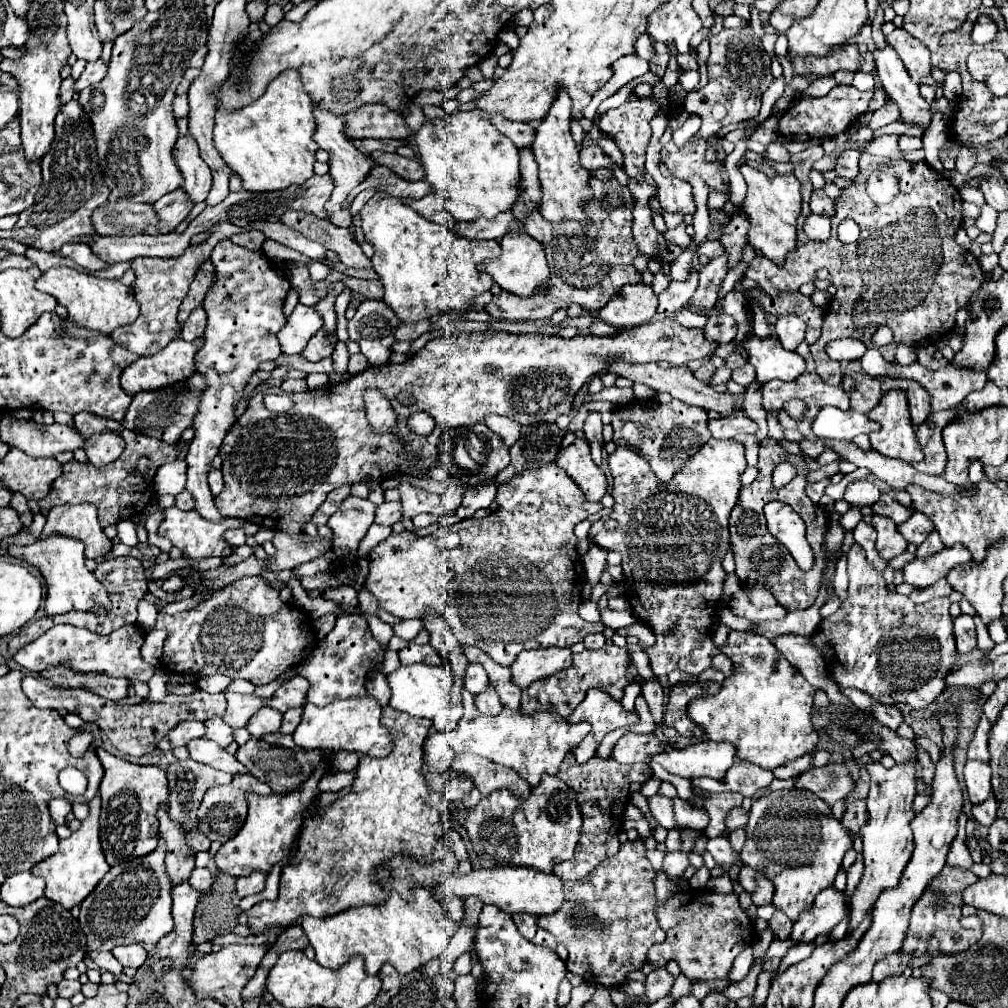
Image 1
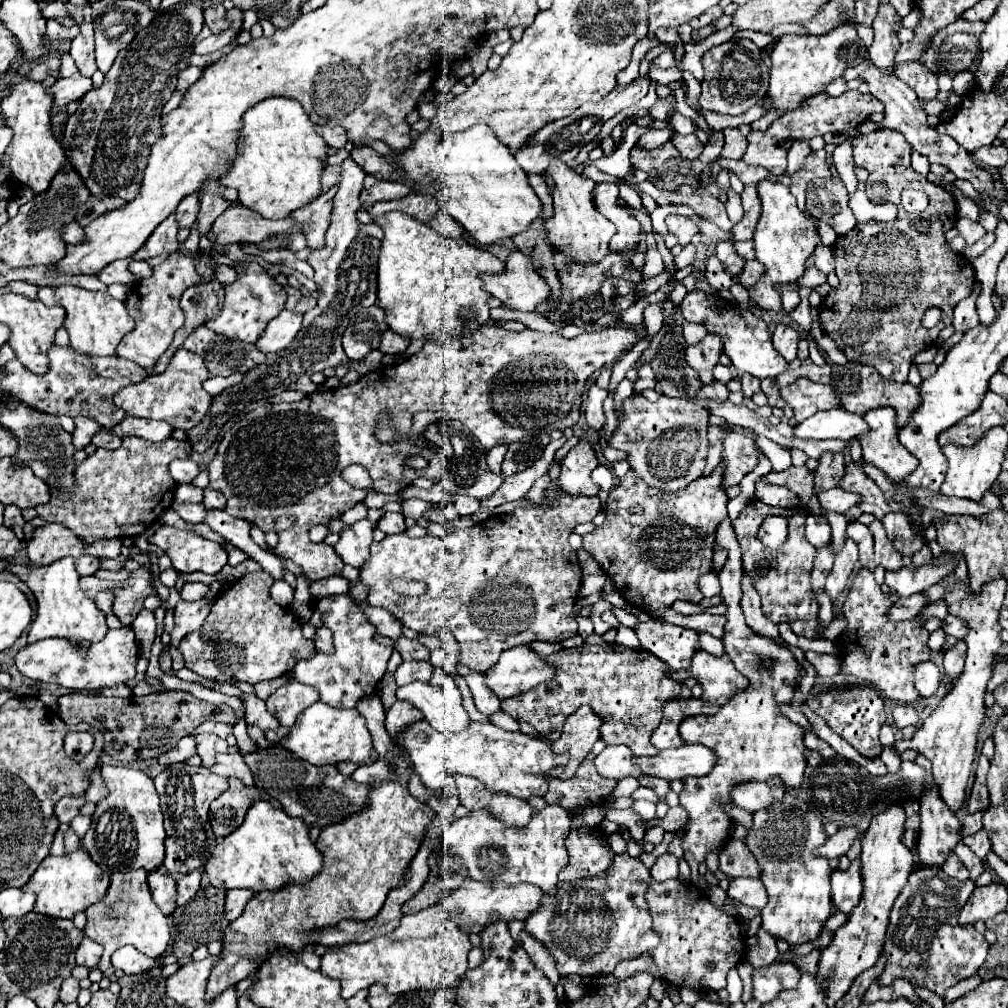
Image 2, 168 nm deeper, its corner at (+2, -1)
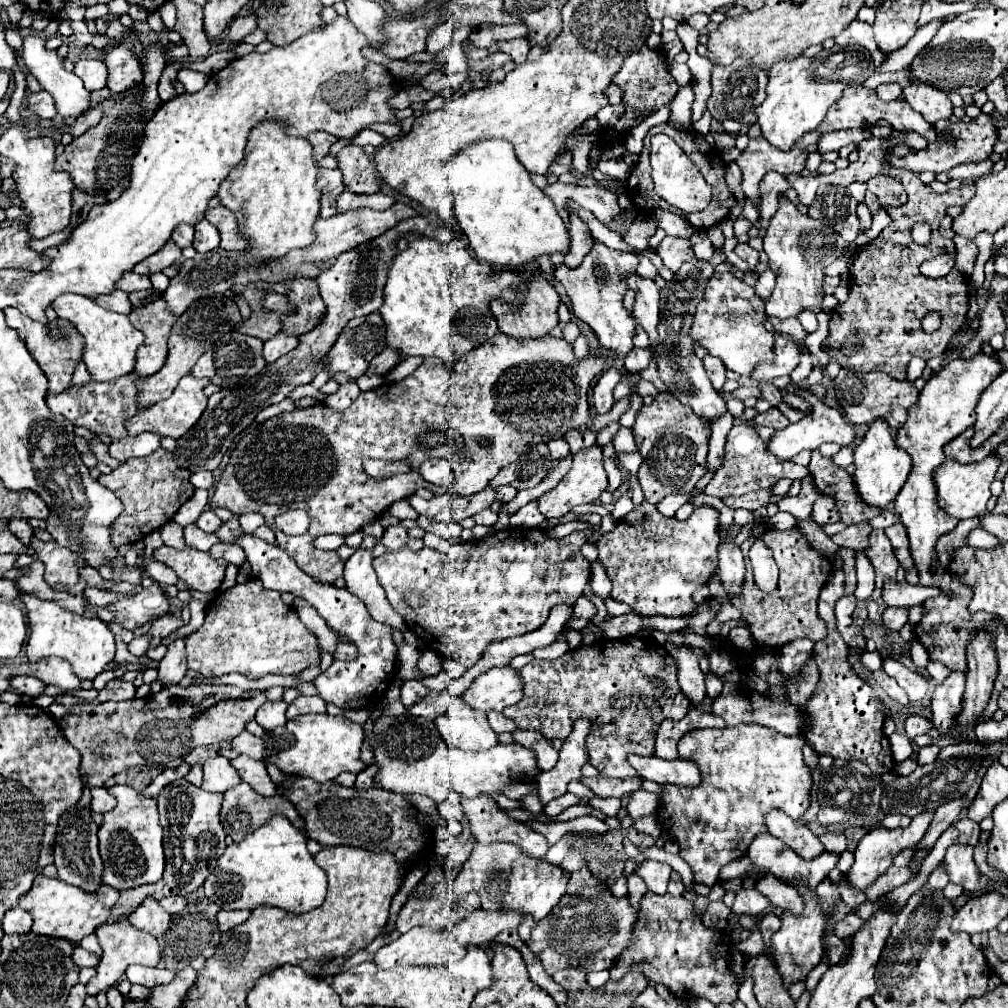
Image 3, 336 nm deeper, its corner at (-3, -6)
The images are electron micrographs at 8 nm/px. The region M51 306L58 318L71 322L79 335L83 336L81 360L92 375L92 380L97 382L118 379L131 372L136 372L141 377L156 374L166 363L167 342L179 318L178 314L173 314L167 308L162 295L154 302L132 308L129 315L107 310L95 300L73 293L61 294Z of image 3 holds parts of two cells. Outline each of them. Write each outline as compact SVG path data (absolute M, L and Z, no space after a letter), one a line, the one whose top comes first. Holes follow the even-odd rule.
M73 293L61 294L51 306L58 318L71 322L79 335L83 336L81 360L92 375L92 380L106 382L135 372L136 352L144 336L131 324L129 315L107 310L95 300Z
M162 295L154 302L132 308L130 322L144 336L136 352L135 372L139 376L152 376L163 368L168 356L167 342L178 318L167 308Z

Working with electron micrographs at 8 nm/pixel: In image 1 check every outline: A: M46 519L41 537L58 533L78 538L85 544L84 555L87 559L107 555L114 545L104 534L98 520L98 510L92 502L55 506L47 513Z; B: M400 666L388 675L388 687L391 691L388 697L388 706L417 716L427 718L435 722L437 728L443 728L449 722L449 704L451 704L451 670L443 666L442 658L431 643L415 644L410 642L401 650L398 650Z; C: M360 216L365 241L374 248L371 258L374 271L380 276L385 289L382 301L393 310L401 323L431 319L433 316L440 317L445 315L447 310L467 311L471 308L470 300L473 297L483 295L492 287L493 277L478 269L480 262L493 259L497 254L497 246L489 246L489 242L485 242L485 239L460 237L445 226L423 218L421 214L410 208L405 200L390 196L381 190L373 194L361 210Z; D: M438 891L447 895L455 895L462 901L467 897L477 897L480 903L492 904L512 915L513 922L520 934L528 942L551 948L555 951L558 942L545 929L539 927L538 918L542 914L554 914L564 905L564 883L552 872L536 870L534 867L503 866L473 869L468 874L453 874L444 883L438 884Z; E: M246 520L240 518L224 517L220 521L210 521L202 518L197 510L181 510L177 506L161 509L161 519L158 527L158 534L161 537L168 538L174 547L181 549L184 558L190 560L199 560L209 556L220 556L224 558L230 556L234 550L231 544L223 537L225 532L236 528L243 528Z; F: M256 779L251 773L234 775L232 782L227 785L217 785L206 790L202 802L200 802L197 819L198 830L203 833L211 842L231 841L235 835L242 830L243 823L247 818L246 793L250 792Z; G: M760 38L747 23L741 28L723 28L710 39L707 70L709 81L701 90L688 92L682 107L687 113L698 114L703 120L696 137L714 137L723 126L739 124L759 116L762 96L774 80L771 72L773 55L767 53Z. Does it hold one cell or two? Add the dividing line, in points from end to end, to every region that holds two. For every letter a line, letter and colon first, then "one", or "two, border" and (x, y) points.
A: one
B: two, border (442, 663), (430, 664), (418, 661), (400, 665)
C: one
D: two, border (511, 914), (522, 910), (539, 915)
E: one
F: one
G: one

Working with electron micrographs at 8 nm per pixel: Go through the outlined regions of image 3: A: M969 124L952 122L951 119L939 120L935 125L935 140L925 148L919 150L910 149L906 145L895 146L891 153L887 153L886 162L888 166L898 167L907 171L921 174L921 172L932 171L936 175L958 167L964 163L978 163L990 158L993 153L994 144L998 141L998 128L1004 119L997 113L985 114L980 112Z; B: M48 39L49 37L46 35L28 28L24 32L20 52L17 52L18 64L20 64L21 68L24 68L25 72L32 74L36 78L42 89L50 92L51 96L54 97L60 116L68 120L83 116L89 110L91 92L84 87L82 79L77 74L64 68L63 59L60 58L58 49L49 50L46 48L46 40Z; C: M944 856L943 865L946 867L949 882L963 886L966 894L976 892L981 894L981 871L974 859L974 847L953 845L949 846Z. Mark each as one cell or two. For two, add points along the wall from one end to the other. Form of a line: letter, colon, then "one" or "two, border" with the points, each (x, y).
A: one
B: one
C: one

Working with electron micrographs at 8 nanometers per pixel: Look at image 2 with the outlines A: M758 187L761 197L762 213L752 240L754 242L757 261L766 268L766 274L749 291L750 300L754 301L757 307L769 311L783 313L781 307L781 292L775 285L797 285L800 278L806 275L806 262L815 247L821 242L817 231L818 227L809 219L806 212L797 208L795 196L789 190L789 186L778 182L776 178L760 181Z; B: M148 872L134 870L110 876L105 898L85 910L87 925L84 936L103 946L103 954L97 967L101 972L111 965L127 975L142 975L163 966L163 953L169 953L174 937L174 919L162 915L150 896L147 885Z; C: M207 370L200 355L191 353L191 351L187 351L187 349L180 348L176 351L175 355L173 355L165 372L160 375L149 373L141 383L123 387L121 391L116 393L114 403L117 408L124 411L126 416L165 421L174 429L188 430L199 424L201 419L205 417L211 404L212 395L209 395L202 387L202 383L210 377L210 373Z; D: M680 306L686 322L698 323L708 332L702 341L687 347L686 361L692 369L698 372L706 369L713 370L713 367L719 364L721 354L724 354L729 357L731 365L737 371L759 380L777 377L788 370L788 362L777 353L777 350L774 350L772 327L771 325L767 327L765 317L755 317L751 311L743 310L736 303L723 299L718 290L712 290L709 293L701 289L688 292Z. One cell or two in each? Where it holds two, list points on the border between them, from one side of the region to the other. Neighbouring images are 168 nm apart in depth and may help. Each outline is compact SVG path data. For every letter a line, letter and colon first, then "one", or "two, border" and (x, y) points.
A: one
B: two, border (162, 959), (148, 956), (134, 946), (124, 944), (110, 957), (112, 964)
C: one
D: two, border (708, 334), (714, 334), (721, 340), (723, 353)

